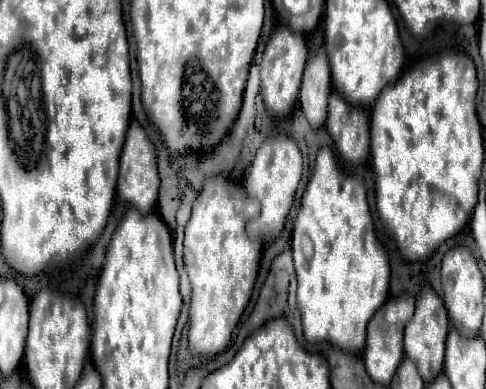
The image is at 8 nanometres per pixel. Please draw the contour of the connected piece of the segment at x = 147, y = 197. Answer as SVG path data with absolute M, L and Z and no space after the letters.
M131 121L127 137L125 137L125 147L119 159L119 181L117 181L117 195L127 201L129 205L137 207L141 213L149 213L155 207L157 201L157 191L159 191L159 177L157 177L157 149L147 137L145 129L139 125L139 121Z

